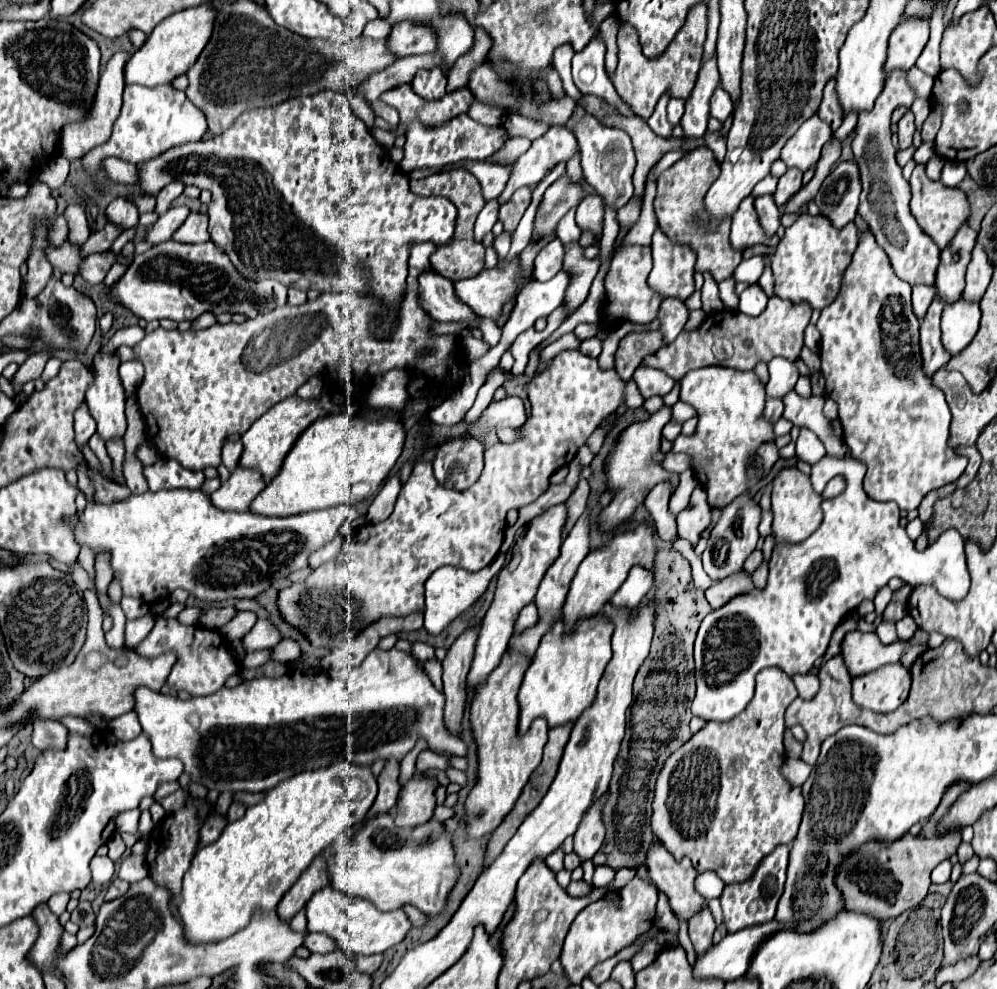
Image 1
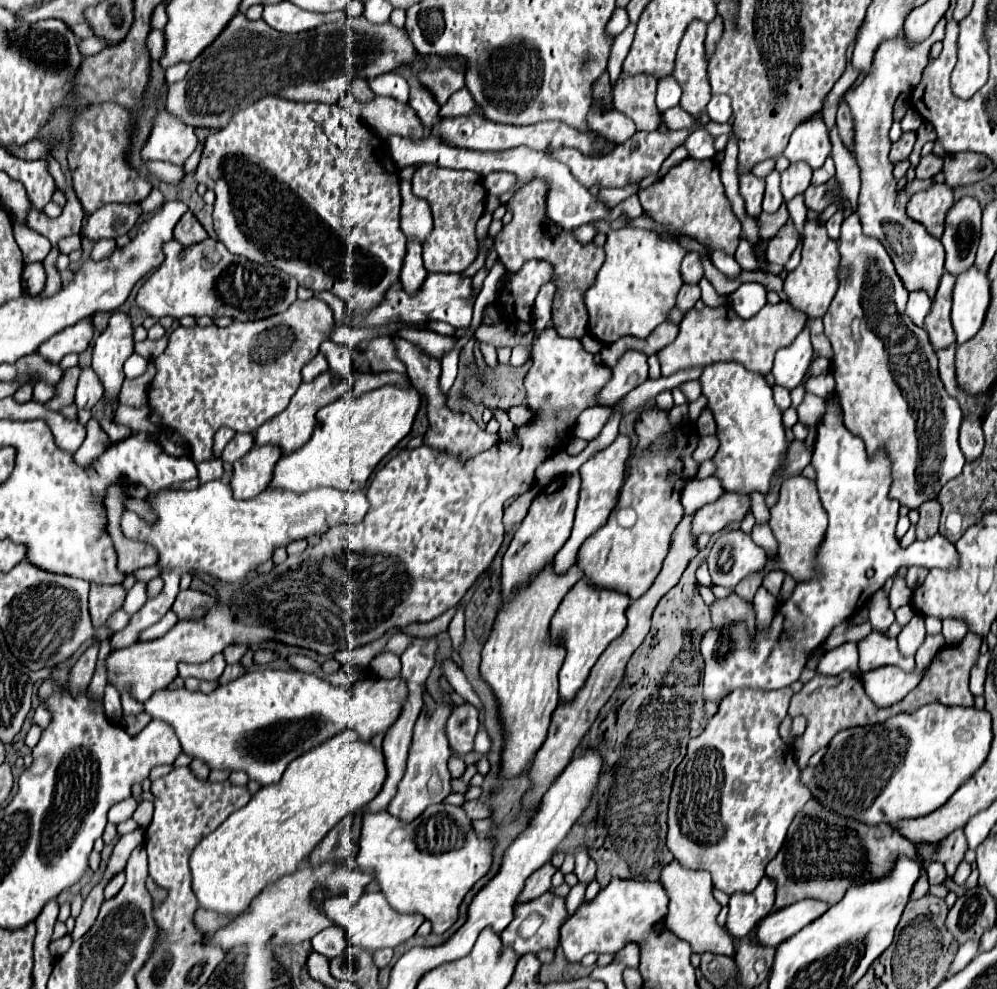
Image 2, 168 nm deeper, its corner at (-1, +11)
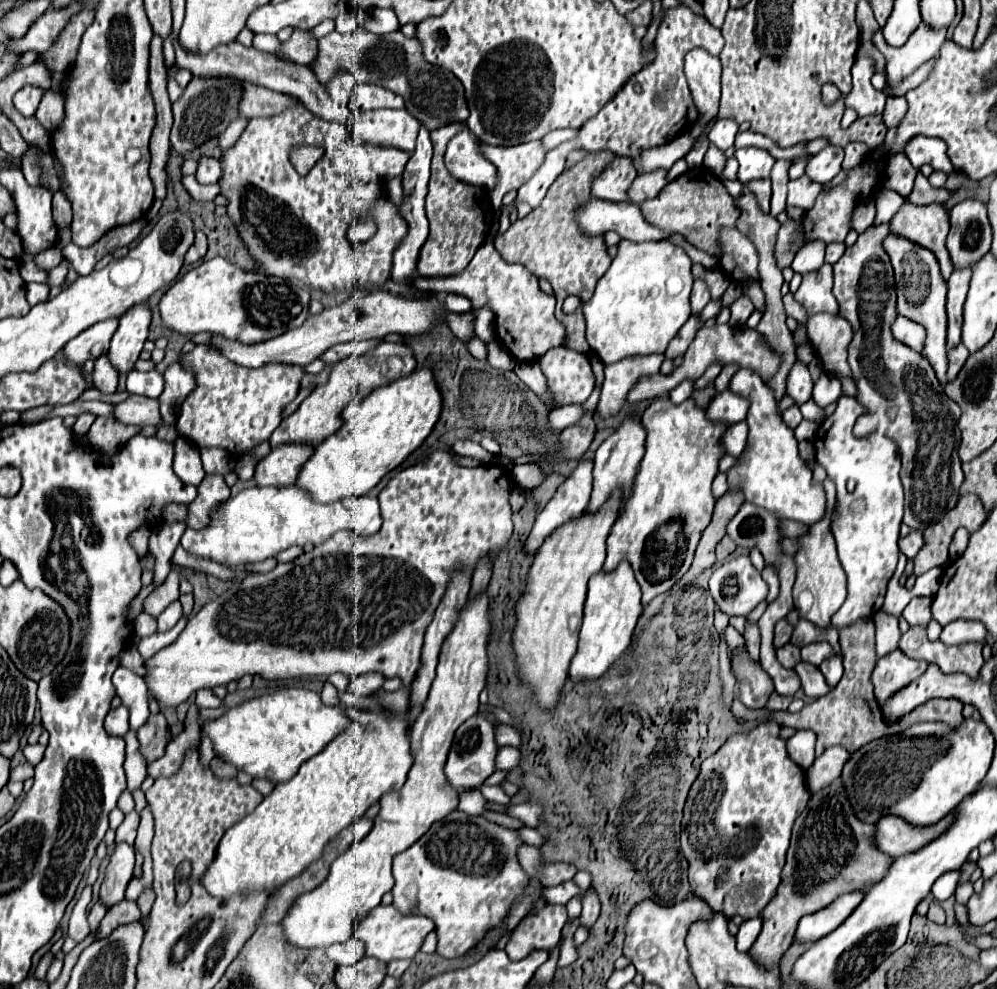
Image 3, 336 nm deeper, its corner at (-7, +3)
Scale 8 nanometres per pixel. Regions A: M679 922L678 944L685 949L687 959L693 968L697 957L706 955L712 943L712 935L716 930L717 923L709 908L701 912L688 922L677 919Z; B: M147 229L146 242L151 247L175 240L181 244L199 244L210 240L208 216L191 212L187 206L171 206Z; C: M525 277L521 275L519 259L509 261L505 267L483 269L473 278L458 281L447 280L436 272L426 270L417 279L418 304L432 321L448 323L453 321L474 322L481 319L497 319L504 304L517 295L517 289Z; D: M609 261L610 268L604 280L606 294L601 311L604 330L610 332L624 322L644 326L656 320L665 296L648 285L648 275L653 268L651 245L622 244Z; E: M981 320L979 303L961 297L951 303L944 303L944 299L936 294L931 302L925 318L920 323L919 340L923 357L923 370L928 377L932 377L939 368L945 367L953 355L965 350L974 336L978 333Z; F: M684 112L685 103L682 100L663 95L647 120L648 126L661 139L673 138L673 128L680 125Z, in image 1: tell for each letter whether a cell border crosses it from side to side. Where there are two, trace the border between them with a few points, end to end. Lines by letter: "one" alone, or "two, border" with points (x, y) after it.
A: two, border (688, 923), (687, 933), (696, 957)
B: two, border (191, 212), (173, 232), (171, 239)
C: two, border (453, 281), (454, 296), (462, 304), (468, 306), (480, 319)
D: one
E: two, border (945, 303), (940, 317), (940, 338), (942, 345), (952, 355)
F: two, border (670, 96), (666, 105), (666, 118), (674, 126)

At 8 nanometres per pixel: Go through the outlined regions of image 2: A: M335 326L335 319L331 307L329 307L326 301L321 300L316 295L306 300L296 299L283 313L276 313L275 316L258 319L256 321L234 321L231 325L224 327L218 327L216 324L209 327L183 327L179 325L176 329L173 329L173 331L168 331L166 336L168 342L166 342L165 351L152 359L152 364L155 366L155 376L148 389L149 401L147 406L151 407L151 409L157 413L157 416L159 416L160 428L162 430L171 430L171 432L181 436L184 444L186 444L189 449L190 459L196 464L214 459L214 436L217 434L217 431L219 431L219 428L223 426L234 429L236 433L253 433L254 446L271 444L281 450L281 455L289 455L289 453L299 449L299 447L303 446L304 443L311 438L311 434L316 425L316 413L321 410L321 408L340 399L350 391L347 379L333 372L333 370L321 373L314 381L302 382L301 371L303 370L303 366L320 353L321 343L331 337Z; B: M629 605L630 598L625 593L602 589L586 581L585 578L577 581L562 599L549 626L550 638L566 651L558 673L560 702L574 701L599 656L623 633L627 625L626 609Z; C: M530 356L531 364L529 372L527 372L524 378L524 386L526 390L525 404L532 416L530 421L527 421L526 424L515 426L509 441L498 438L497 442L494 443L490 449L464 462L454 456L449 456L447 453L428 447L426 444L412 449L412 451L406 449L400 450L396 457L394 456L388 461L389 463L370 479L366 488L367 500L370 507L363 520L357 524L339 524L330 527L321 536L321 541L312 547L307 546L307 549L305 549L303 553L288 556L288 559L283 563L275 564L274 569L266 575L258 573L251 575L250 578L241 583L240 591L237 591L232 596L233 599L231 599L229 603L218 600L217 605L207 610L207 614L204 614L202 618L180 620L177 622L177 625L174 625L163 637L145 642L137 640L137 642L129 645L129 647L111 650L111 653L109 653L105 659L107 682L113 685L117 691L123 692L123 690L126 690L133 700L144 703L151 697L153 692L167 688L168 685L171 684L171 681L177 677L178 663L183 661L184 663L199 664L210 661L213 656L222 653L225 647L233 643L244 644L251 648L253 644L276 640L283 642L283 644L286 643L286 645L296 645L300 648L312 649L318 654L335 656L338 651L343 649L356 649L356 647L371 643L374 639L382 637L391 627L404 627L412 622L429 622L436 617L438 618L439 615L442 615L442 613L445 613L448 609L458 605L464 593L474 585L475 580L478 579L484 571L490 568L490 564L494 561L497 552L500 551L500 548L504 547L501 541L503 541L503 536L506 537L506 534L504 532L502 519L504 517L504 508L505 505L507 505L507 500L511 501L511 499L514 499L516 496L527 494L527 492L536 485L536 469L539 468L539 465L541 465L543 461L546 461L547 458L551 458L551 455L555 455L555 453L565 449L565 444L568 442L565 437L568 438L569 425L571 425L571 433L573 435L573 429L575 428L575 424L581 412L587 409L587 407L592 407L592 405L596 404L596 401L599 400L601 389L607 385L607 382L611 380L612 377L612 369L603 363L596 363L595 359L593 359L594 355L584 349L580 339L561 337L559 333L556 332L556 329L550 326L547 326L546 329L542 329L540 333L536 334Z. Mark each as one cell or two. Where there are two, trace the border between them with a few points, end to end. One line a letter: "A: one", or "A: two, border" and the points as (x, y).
A: two, border (302, 382), (290, 397), (283, 410), (265, 420), (254, 431), (254, 434)
B: one
C: one

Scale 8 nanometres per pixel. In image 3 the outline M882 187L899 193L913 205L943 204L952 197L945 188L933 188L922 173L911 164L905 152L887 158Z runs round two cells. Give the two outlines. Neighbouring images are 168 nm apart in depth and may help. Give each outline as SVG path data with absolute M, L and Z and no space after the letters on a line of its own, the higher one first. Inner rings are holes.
M898 153L897 156L887 158L882 187L893 190L908 200L917 174L918 170L911 164L906 153Z
M918 172L917 178L914 182L912 192L909 194L908 202L913 205L925 206L931 204L943 204L947 199L952 197L952 193L948 192L945 188L933 188L929 181L922 173Z

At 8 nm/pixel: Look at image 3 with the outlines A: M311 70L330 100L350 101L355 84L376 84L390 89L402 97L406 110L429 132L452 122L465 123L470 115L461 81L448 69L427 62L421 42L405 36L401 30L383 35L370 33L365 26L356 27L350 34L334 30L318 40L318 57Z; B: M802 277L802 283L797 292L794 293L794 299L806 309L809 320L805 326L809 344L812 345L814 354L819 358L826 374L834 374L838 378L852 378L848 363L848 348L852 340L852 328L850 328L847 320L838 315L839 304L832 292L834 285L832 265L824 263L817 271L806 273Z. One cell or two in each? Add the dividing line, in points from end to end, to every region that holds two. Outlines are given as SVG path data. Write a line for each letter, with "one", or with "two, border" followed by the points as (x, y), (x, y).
A: two, border (356, 83), (349, 71), (340, 69), (322, 84)
B: two, border (837, 314), (819, 312), (808, 317)

